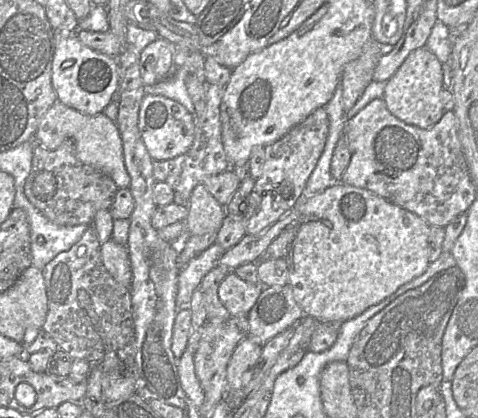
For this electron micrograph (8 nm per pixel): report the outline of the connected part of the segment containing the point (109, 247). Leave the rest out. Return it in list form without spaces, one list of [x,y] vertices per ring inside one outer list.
[[[113,239],[100,245],[101,258],[111,276],[121,285],[130,288],[132,270],[127,246],[116,243]]]

